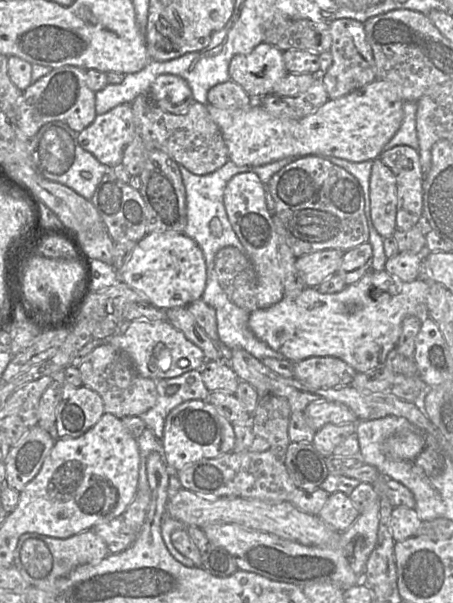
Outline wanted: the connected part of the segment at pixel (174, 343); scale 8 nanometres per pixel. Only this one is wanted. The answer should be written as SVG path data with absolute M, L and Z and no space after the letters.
M167 320L131 321L124 334L108 338L108 344L124 350L130 356L142 377L156 381L175 378L191 370L199 370L207 361L204 352L187 340L183 333Z

